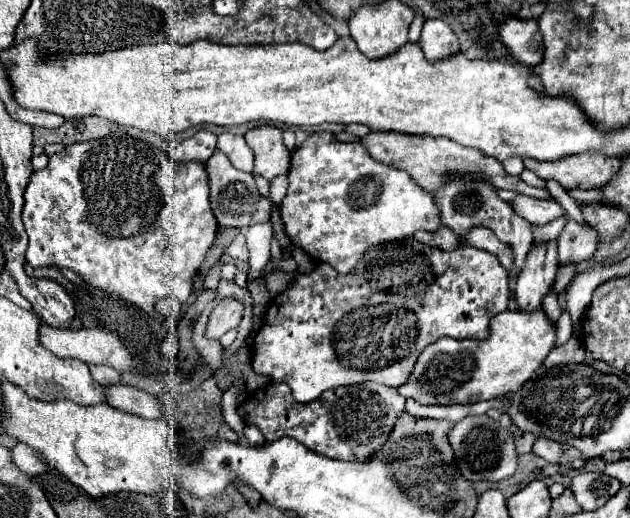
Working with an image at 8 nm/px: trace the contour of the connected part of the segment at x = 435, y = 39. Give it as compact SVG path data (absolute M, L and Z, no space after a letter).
M432 19L424 23L420 47L430 63L448 59L452 55L460 53L460 43L454 31L440 19Z

